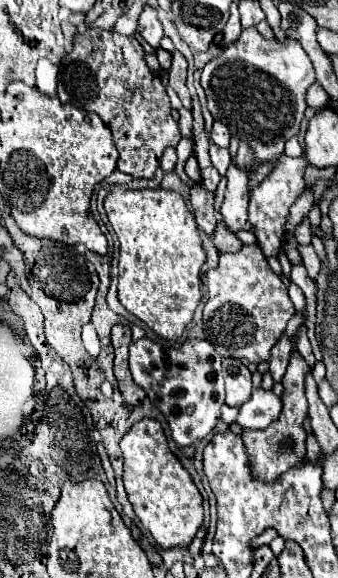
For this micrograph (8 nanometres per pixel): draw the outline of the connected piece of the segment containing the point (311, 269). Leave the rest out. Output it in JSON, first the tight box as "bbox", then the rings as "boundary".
{"bbox":[298,246,322,280],"boundary":[[[298,246],[298,250],[300,250],[300,256],[302,256],[302,264],[304,264],[306,270],[308,270],[308,276],[316,280],[318,274],[320,274],[322,264],[320,264],[320,258],[316,256],[314,248],[312,248],[312,246]]]}

